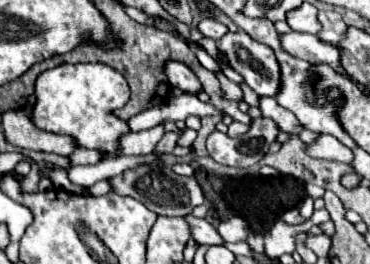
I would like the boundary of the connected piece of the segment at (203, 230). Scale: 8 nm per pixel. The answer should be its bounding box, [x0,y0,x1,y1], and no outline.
[184,214,224,246]

